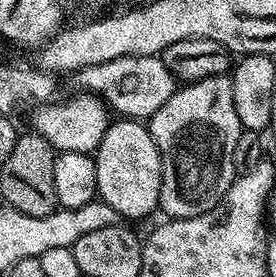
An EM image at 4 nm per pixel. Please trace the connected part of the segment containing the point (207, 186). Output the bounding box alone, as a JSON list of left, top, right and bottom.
[149,75,243,220]

